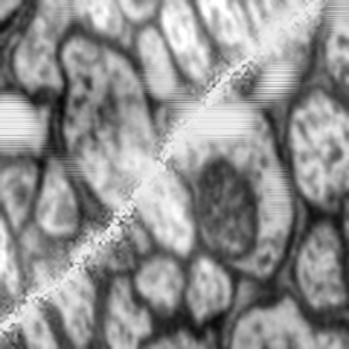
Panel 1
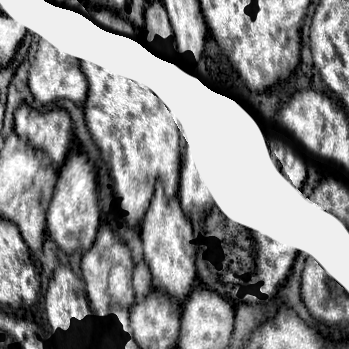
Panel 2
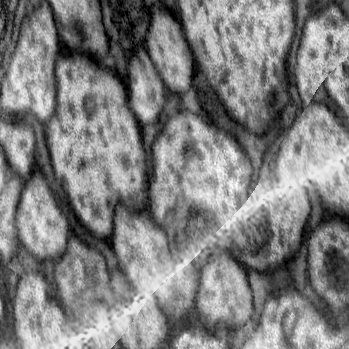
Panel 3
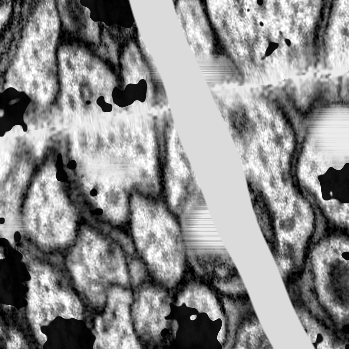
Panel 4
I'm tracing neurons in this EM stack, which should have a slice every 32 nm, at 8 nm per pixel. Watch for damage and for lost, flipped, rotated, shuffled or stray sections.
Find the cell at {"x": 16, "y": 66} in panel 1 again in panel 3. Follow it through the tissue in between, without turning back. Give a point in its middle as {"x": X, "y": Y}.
{"x": 29, "y": 88}

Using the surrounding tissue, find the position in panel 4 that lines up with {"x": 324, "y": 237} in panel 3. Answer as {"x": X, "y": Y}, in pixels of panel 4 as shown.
{"x": 327, "y": 251}

